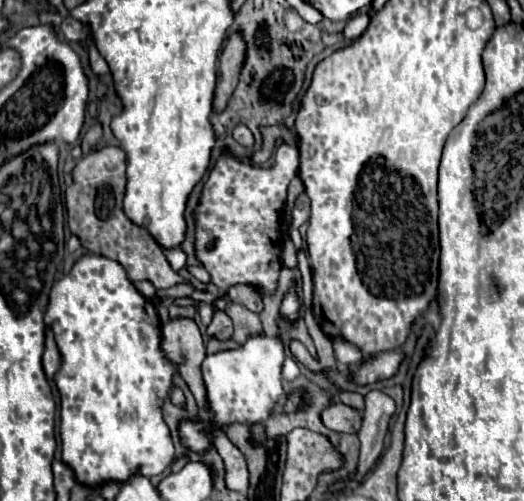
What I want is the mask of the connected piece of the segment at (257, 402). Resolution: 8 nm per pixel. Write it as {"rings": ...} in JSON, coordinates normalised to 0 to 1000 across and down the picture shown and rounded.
{"rings":[[[473,671],[473,679],[450,699],[427,699],[401,707],[385,723],[385,750],[397,778],[401,838],[424,850],[439,842],[477,846],[485,874],[500,882],[504,854],[496,838],[511,834],[542,790],[538,774],[538,727],[542,727],[542,679],[538,671]]]}

